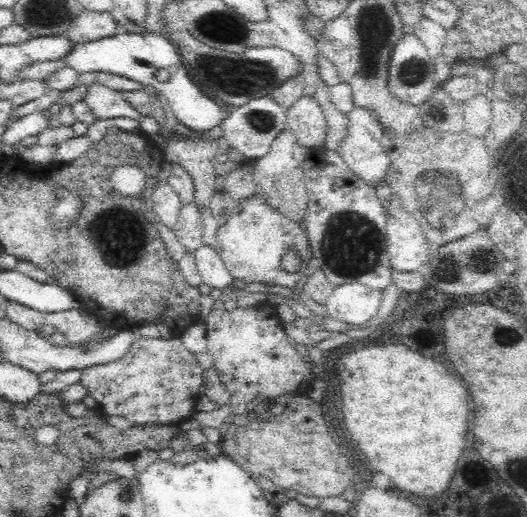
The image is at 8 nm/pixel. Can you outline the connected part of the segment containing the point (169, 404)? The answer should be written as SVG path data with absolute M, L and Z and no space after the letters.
M177 335L170 340L137 340L121 360L93 364L83 368L79 376L85 394L95 399L101 415L122 416L129 420L132 429L147 423L171 425L190 419L197 412L199 386L203 381L197 357L183 347Z

